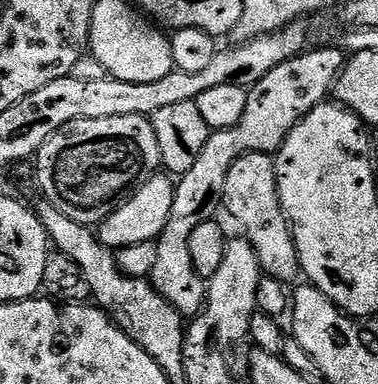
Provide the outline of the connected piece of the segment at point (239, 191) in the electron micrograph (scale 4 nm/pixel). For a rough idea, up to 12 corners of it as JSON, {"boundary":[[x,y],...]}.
{"boundary":[[244,154],[222,205],[269,277],[299,277],[274,158]]}

